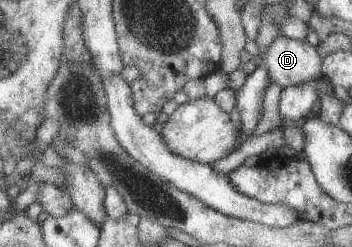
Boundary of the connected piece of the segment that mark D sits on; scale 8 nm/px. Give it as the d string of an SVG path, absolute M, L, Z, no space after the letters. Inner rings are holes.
M277 36L265 50L261 65L266 69L268 81L276 83L280 88L305 83L321 78L320 65L322 57L318 47L311 46L306 40L294 40L285 36Z

